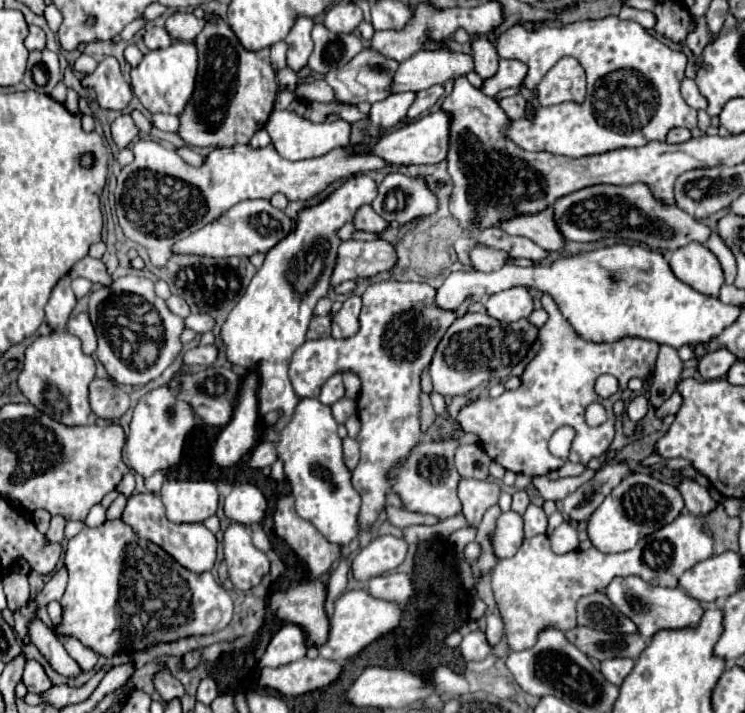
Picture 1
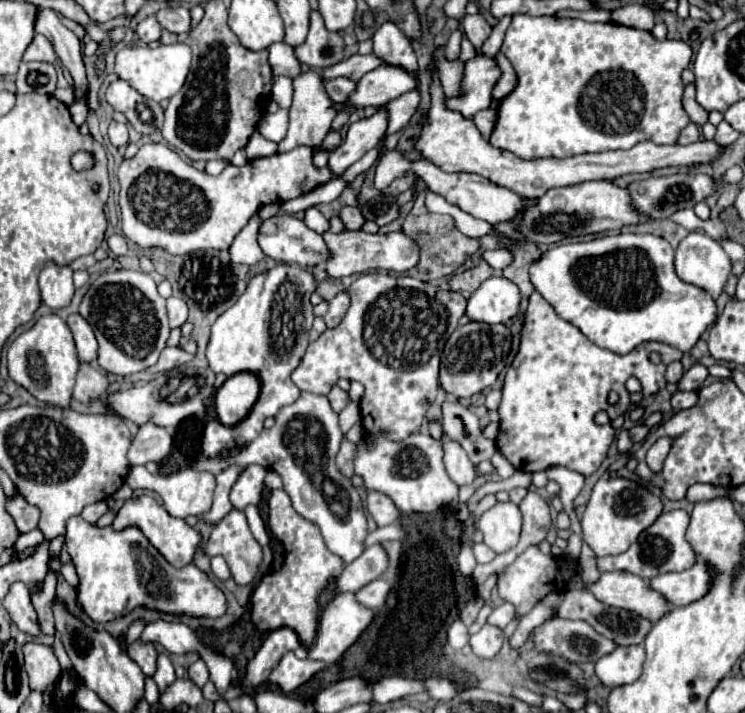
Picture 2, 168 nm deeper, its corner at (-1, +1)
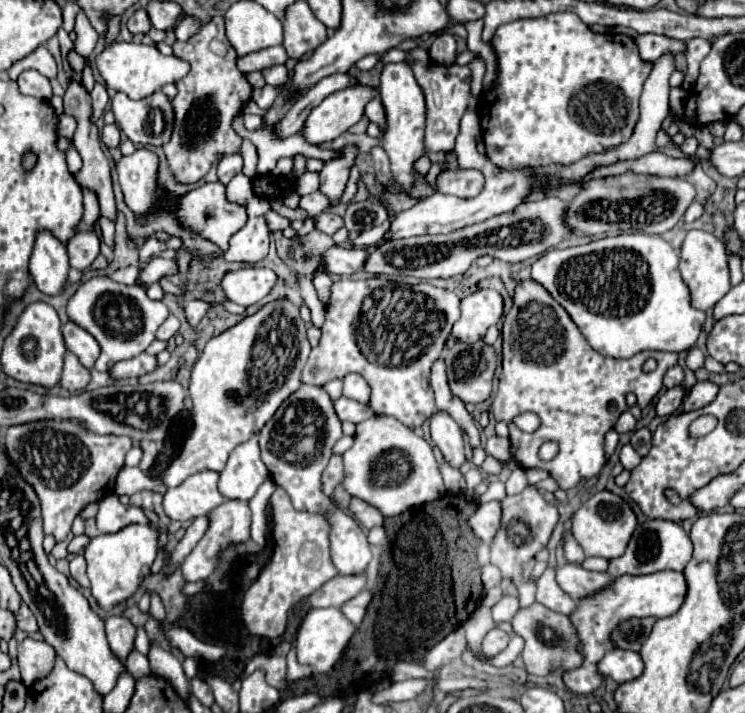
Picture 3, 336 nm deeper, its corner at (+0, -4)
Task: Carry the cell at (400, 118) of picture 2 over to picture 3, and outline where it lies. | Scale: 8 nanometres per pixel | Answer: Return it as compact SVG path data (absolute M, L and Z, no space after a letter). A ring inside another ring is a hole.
M378 96L372 98L372 100L366 104L366 112L364 112L364 114L370 118L370 122L376 122L376 124L384 130L386 116L384 116L384 108L382 108L382 102L380 102Z

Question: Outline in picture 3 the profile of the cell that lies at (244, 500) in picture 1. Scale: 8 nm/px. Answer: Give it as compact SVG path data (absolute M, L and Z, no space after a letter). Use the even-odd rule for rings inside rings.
M252 438L248 444L240 444L230 452L228 464L220 472L218 488L226 498L250 500L268 476L268 468L260 458L258 440Z

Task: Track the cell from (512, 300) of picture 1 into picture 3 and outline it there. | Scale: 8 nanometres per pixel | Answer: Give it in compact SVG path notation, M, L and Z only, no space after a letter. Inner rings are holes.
M478 290L462 298L462 316L452 326L450 338L472 344L484 338L486 330L500 322L504 314L502 296L496 290Z

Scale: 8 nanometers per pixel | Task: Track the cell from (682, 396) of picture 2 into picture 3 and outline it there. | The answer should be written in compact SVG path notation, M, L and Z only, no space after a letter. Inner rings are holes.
M696 382L688 394L688 398L684 400L684 410L690 412L690 410L698 410L698 408L704 408L706 404L710 404L716 394L718 394L718 384L714 382Z

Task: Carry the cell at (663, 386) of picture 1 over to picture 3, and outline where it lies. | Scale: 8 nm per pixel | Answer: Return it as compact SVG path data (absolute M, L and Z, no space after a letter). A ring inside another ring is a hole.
M674 366L666 372L664 376L664 386L666 388L674 388L674 386L680 386L684 382L684 370L680 366Z

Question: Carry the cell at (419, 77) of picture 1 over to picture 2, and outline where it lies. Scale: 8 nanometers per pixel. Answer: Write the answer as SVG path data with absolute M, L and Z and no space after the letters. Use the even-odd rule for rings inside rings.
M385 63L359 79L355 93L349 97L349 103L357 109L367 105L381 107L415 89L417 85L417 75L409 75L409 71L401 71L401 67L389 67L389 63Z

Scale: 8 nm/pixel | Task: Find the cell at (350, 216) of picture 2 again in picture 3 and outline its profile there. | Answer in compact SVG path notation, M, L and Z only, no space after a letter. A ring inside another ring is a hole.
M322 212L322 214L316 216L316 230L324 232L324 234L328 234L328 236L334 234L342 224L344 224L342 218L336 216L336 214L332 214L332 212Z

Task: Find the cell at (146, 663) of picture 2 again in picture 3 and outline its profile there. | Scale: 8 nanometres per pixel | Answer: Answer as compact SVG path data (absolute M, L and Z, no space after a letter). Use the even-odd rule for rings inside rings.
M108 616L104 620L104 628L106 628L106 638L112 652L120 660L126 660L126 656L134 648L134 634L136 634L134 624L124 616Z

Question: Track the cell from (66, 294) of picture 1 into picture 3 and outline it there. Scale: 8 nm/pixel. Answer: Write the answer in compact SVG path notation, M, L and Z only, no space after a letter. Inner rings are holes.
M48 230L36 234L36 244L30 256L30 274L44 294L60 294L68 280L66 246Z

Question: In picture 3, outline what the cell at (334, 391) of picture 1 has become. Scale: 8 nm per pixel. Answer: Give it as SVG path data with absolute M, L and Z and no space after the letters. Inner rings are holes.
M344 396L334 402L334 408L336 408L336 414L340 420L348 420L354 424L358 424L360 420L368 420L368 416L374 416L374 412L368 404L360 404L360 402L344 398Z

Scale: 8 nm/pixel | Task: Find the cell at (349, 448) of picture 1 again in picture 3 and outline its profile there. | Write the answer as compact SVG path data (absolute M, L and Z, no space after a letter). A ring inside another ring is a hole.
M332 456L326 470L322 472L322 492L330 496L334 488L342 482L344 478L344 466L342 466L342 456Z

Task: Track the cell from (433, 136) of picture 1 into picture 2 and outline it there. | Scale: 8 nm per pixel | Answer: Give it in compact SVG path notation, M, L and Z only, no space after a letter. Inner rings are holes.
M435 75L435 83L431 87L431 109L425 117L425 123L415 139L415 151L421 153L427 161L435 163L443 171L471 171L487 177L489 181L503 185L525 197L541 197L551 187L575 185L591 179L615 179L627 173L649 173L665 167L689 167L695 163L711 163L719 157L721 145L715 141L697 141L691 145L655 145L655 143L639 143L629 151L607 151L607 153L583 153L575 157L549 157L549 159L531 159L523 161L509 151L495 149L489 141L481 137L473 119L465 119L457 115L457 111L449 111L445 107L445 95Z

